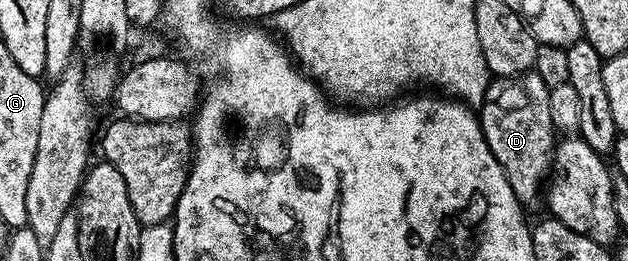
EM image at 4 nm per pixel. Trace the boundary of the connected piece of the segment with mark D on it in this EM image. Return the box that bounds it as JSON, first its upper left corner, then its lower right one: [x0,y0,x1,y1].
[477,70,557,205]

